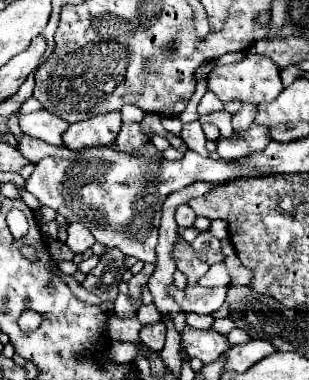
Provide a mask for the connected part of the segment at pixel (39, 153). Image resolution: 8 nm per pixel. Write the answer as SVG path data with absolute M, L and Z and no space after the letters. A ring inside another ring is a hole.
M22 135L22 137L20 137L18 149L20 149L20 153L24 153L26 159L32 161L32 163L38 163L40 159L44 159L44 157L48 157L48 155L60 155L60 157L66 157L66 155L68 155L68 157L74 157L74 155L76 155L74 151L70 151L70 149L66 149L66 147L54 147L54 145L48 145L48 143L44 143L44 141L38 141L38 139L34 139L34 137L28 137L28 135Z

